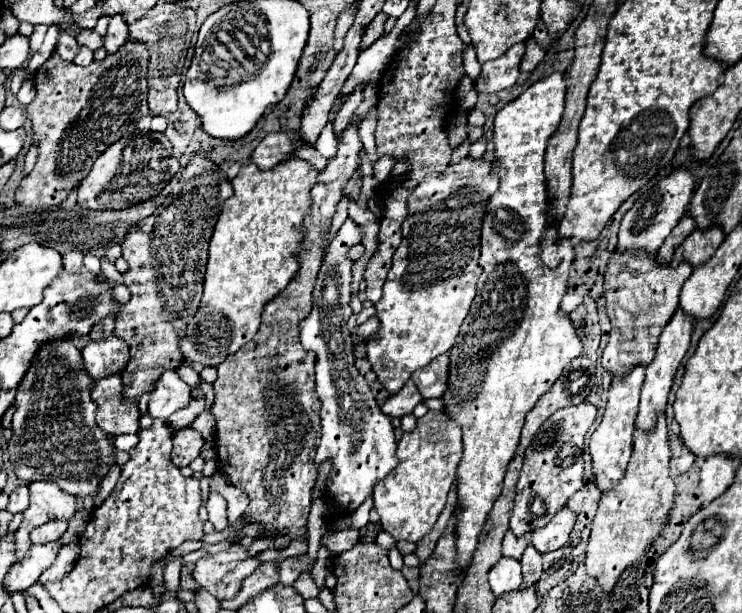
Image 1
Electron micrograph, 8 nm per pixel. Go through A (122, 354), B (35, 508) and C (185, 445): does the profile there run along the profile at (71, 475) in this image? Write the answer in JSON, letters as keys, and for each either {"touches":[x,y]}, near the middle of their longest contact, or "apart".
{"A":{"touches":[86,369]},"B":{"touches":[58,487]},"C":"apart"}

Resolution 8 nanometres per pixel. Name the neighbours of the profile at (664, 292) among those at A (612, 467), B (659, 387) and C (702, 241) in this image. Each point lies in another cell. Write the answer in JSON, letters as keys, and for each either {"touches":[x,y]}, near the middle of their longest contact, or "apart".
{"A":{"touches":[631,370]},"B":{"touches":[659,335]},"C":{"touches":[684,261]}}

